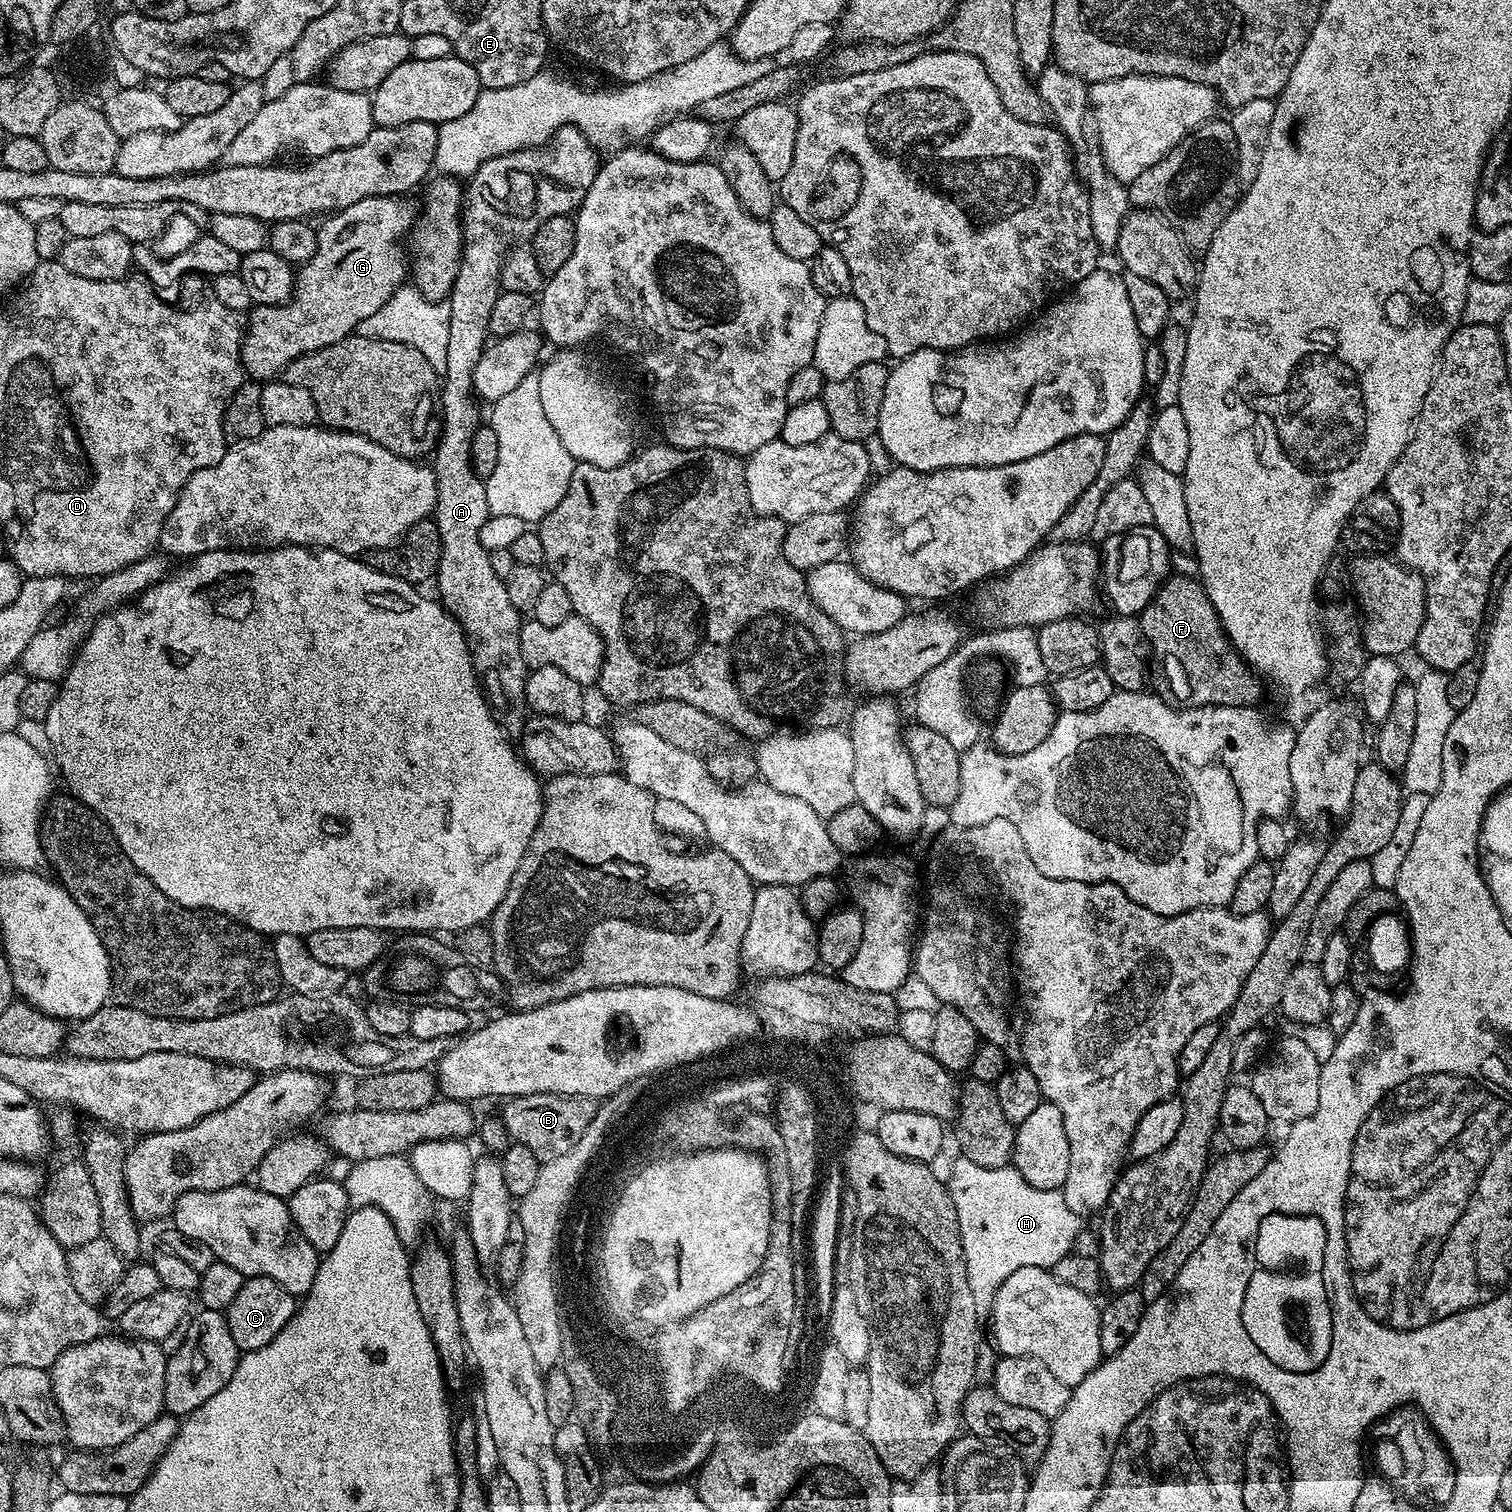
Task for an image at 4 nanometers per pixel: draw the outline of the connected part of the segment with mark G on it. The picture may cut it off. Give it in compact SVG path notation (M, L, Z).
M367 196L350 206L340 209L339 212L329 215L325 219L328 221L316 228L316 249L305 264L299 265L298 271L295 273L294 295L282 304L261 304L253 307L247 313L244 339L240 342L240 361L244 363L245 373L253 381L267 382L277 379L283 373L284 368L290 366L290 362L294 362L300 356L305 356L306 353L313 352L314 350L322 350L326 346L334 346L334 342L342 342L346 337L355 333L358 322L363 322L366 318L370 318L370 314L374 314L374 310L380 310L387 300L401 288L405 283L406 277L409 275L410 264L406 259L405 249L404 252L400 249L400 236L407 237L409 235L410 229L414 224L414 219L418 214L417 209L415 207L411 208L404 200L407 199L394 196Z

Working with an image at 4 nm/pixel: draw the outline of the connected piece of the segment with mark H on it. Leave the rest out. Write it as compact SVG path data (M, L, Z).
M957 1158L952 1164L952 1173L946 1176L948 1193L954 1202L954 1210L958 1214L958 1226L962 1238L962 1250L966 1262L966 1278L970 1282L970 1294L974 1294L977 1306L991 1305L996 1296L998 1286L1014 1274L1014 1270L1022 1270L1022 1266L1038 1266L1051 1269L1058 1258L1069 1255L1074 1246L1074 1238L1078 1238L1082 1227L1082 1217L1070 1206L1066 1206L1066 1198L1060 1190L1038 1190L1018 1174L1014 1167L987 1168L974 1166L974 1162Z

